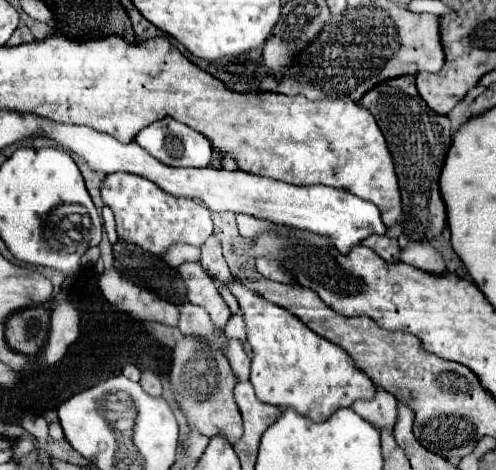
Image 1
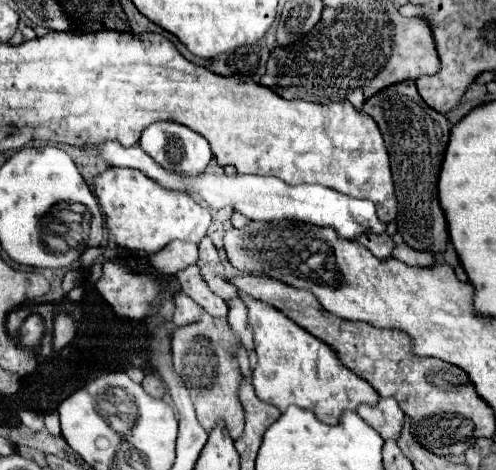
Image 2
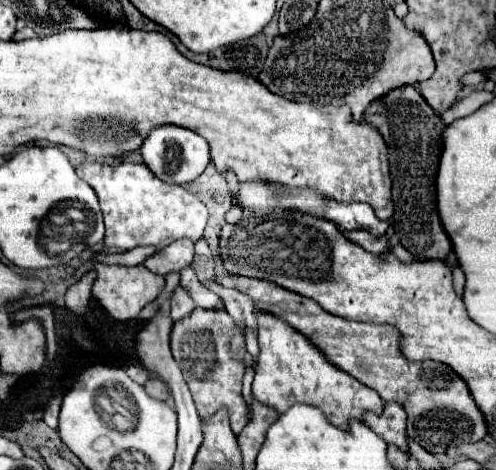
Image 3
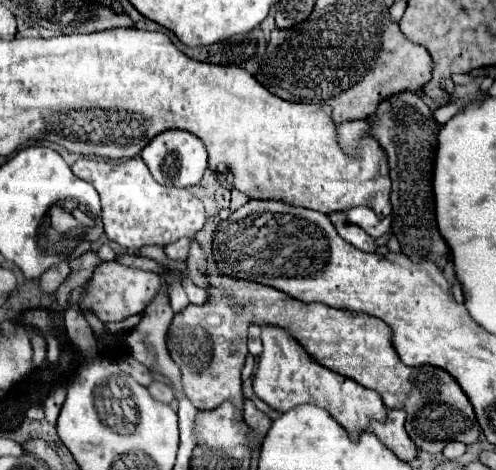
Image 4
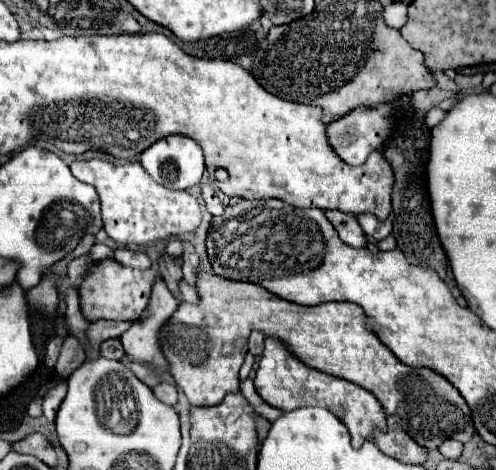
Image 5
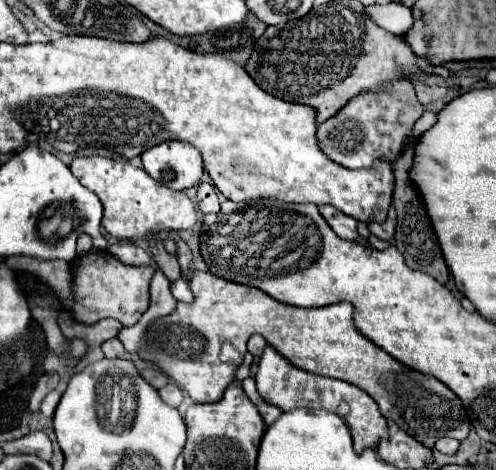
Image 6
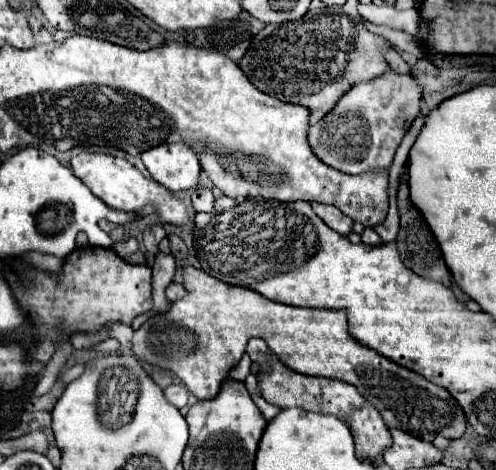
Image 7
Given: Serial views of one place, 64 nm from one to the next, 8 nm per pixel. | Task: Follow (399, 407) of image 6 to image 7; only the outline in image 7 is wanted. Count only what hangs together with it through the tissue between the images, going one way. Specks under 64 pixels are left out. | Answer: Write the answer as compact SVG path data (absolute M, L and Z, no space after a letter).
M182 266L186 296L172 308L144 322L132 338L136 358L176 374L198 400L218 394L228 370L236 366L250 338L266 340L272 354L290 370L308 376L336 378L354 384L358 392L380 412L388 428L404 430L432 442L436 434L454 440L466 430L466 416L448 390L428 382L424 376L388 362L374 350L350 338L344 310L312 310L278 304L240 286L228 286L204 270Z

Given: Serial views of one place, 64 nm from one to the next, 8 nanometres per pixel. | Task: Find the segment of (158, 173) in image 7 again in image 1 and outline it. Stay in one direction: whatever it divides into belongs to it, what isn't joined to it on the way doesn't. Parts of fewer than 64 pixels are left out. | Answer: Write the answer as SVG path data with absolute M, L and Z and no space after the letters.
M162 118L146 128L142 128L136 136L136 142L148 150L156 160L160 160L166 166L172 168L204 168L210 164L210 154L212 154L212 146L210 140L206 136L202 136L200 132L192 130L190 126L176 122L174 118Z

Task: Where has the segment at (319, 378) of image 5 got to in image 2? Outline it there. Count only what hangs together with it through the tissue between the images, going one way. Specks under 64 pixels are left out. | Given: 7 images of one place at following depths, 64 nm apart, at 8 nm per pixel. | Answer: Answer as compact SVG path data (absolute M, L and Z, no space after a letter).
M246 294L242 298L248 306L248 318L254 330L254 346L258 354L252 386L262 402L276 406L280 412L286 412L286 406L290 404L308 408L326 424L338 424L346 410L356 412L360 404L378 404L378 392L366 380L356 378L354 372L342 366L328 344L320 342L306 330L300 330L298 324L294 324L282 312L276 312L272 306L252 300Z

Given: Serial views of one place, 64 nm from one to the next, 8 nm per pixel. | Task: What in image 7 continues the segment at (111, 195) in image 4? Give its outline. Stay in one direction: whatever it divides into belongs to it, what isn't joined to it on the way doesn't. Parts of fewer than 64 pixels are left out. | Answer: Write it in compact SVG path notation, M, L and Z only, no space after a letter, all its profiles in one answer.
M76 154L72 160L72 170L74 174L108 206L116 208L116 210L124 210L124 212L140 212L146 204L154 204L156 214L170 224L188 224L192 222L192 214L190 210L172 196L172 192L168 192L164 186L160 186L154 180L144 178L144 174L134 168L126 158L116 158L110 154Z

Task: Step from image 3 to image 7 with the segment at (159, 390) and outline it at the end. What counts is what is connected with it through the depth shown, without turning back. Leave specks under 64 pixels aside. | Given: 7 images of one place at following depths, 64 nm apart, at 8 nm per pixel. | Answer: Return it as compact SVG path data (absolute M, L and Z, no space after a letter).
M172 384L164 390L164 394L176 408L184 408L188 404L188 390L184 384Z

